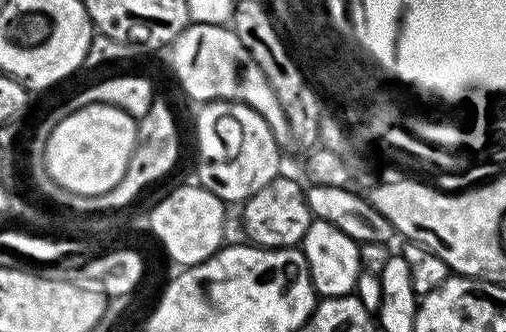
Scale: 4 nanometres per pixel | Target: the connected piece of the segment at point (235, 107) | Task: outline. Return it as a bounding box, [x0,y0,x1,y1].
[196,100,282,204]

